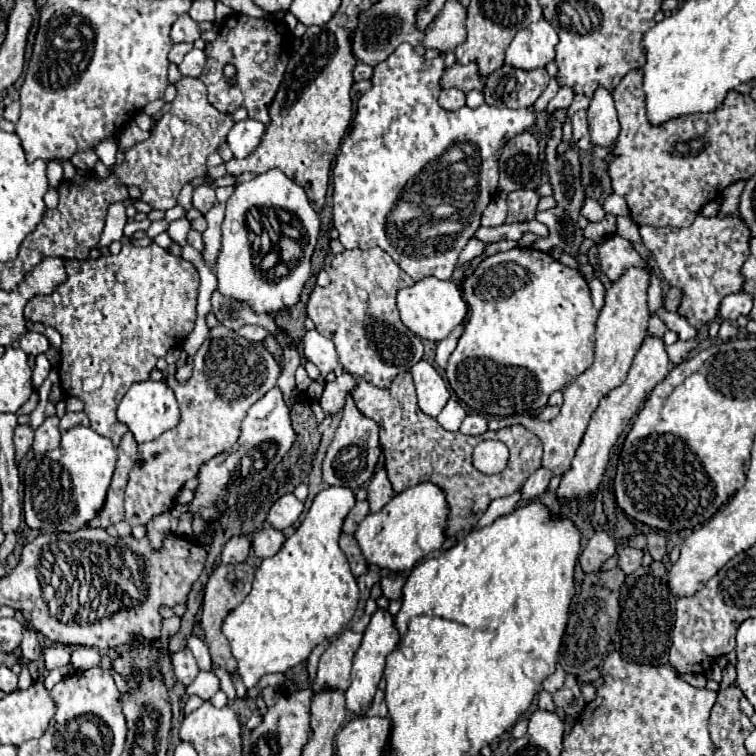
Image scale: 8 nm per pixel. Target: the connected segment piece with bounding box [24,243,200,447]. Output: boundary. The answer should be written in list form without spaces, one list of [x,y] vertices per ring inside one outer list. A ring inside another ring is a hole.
[[[132,243],[122,245],[118,255],[106,255],[86,261],[66,261],[68,279],[56,287],[50,295],[36,295],[28,301],[24,315],[32,321],[52,325],[62,335],[60,347],[60,383],[66,397],[84,399],[84,413],[90,419],[90,427],[108,437],[116,447],[128,431],[126,425],[116,421],[116,407],[126,391],[138,383],[148,381],[156,369],[156,361],[182,343],[194,329],[196,319],[196,295],[198,295],[198,271],[190,261],[174,257],[168,249],[156,243],[148,247],[136,247]]]

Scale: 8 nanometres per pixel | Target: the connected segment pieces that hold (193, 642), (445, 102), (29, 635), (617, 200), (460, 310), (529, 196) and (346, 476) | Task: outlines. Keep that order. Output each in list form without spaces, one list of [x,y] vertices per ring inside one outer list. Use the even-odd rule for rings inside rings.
[[[192,635],[192,637],[188,639],[188,649],[190,649],[192,655],[196,657],[200,669],[210,669],[210,667],[212,667],[212,661],[210,661],[210,655],[208,655],[208,647],[206,647],[206,643],[204,643],[200,637]]]
[[[442,89],[440,91],[440,107],[446,111],[456,111],[466,105],[466,93],[460,89]]]
[[[24,629],[24,637],[22,637],[22,643],[20,643],[20,653],[30,663],[36,663],[42,657],[42,645],[36,639],[36,635],[28,629]]]
[[[610,195],[606,201],[604,201],[604,211],[606,213],[612,213],[612,215],[630,215],[630,211],[628,211],[628,205],[626,205],[626,201],[624,201],[624,197],[620,197],[620,195]]]
[[[426,277],[424,281],[418,281],[412,287],[400,289],[398,311],[400,311],[402,323],[412,333],[428,341],[442,341],[466,317],[468,307],[460,295],[460,289],[452,281],[440,281],[436,277]]]
[[[520,189],[516,193],[508,195],[508,217],[506,223],[522,223],[532,221],[536,217],[536,205],[540,201],[540,195],[536,191]]]
[[[348,397],[346,407],[344,407],[344,417],[336,429],[334,441],[328,447],[326,459],[322,463],[322,479],[326,485],[332,487],[348,487],[350,491],[356,491],[360,487],[366,487],[366,483],[372,479],[376,463],[380,457],[380,443],[378,443],[378,425],[364,417],[352,397]]]

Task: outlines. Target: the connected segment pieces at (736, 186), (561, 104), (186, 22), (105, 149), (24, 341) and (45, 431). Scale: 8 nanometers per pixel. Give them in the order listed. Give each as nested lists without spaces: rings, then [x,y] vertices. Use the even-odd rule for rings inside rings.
[[[736,181],[732,183],[724,193],[722,193],[722,203],[720,203],[720,211],[718,215],[734,215],[738,213],[740,207],[740,195],[744,191],[744,181]]]
[[[562,87],[562,89],[558,91],[558,95],[548,103],[548,111],[554,113],[554,111],[558,111],[558,109],[568,109],[570,103],[572,103],[572,99],[574,99],[572,89],[564,89],[564,87]]]
[[[188,13],[180,15],[174,21],[172,31],[170,31],[170,39],[174,43],[194,43],[198,37],[200,37],[200,27],[196,21],[192,21],[192,17]]]
[[[108,137],[108,139],[102,139],[96,147],[94,147],[96,155],[100,157],[100,161],[106,165],[106,167],[112,167],[116,163],[116,151],[118,151],[118,137]]]
[[[28,331],[22,339],[20,339],[20,347],[22,347],[22,351],[26,353],[26,355],[40,355],[40,353],[46,353],[48,351],[48,347],[50,347],[50,343],[48,343],[48,339],[44,337],[44,335],[40,335],[40,333],[34,333],[34,331]]]
[[[46,417],[46,421],[36,429],[32,449],[34,453],[46,453],[60,445],[60,431],[58,431],[58,417]]]

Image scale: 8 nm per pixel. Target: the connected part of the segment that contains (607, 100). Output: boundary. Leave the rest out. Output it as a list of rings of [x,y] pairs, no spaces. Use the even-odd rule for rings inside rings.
[[[598,89],[592,97],[588,107],[588,125],[590,125],[590,139],[596,147],[614,147],[620,135],[620,123],[616,117],[612,93],[606,89]]]

